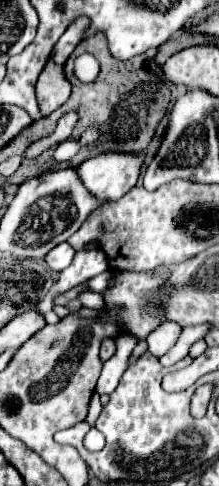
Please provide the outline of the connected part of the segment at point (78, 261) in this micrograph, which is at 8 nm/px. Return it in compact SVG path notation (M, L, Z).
M86 250L86 252L76 252L72 264L60 272L60 278L52 284L48 294L36 304L36 310L46 314L54 308L54 298L68 292L70 288L88 282L90 278L98 276L100 272L106 270L106 256L102 250Z

